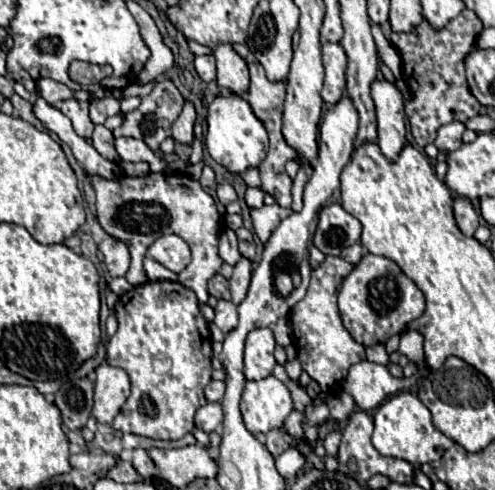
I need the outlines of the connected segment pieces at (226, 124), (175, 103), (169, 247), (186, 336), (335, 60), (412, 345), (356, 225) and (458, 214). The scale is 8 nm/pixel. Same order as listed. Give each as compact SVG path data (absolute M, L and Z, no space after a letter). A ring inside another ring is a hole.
M222 93L208 107L208 133L206 133L208 153L216 163L226 167L230 173L242 175L250 167L258 167L268 153L268 135L264 125L254 117L246 99L234 93Z
M160 81L154 89L142 97L138 109L124 113L122 125L114 129L114 135L130 135L142 139L154 153L160 143L170 137L172 123L182 111L184 99L172 81Z
M162 235L148 249L148 255L174 273L180 273L190 261L190 249L186 241L180 239L178 235Z
M172 281L144 283L118 299L114 315L118 319L118 331L110 337L106 361L108 365L122 367L130 375L132 393L112 421L112 427L122 433L134 433L150 439L182 439L194 429L194 413L198 407L206 405L204 389L212 379L212 339L208 337L210 329L200 313L196 295L188 287Z
M324 45L322 59L326 69L322 99L328 105L336 105L346 91L346 53L340 45Z
M408 329L408 331L404 331L402 337L400 337L400 353L404 353L412 363L424 367L422 343L424 343L422 333L420 333L420 331L414 331L414 329Z
M340 203L328 205L320 213L320 223L314 235L314 245L324 255L338 257L344 247L350 247L360 241L362 225L352 217Z
M456 197L454 199L454 217L456 217L456 223L458 223L460 231L464 235L472 237L476 227L478 227L478 215L476 215L472 203L466 197Z

